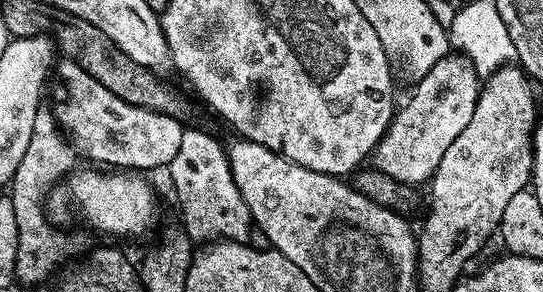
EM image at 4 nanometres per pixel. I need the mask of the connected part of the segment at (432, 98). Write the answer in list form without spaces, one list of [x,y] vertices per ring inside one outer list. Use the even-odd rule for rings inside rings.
[[[450,55],[439,59],[412,89],[409,102],[394,112],[381,142],[373,148],[371,165],[400,185],[416,187],[424,186],[432,178],[447,147],[451,147],[451,143],[459,139],[463,127],[471,123],[479,92],[479,74],[464,57]]]

